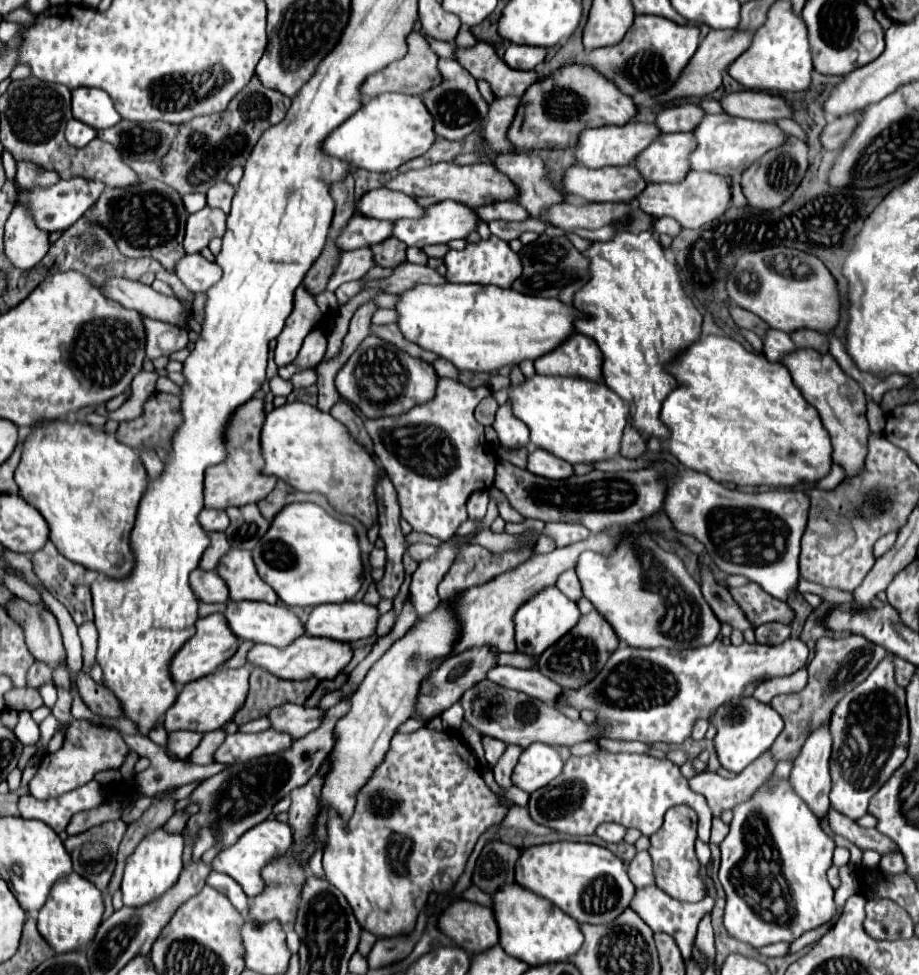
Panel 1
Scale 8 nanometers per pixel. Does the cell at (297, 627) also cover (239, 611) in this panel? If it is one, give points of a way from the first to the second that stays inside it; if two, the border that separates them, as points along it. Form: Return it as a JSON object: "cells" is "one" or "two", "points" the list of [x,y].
{"cells":"one","points":[[248,618]]}

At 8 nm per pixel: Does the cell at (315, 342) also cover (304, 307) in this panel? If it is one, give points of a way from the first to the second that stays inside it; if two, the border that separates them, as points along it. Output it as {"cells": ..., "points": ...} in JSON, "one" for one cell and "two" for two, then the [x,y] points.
{"cells":"two","points":[[279,368],[292,364],[292,361],[298,356],[299,350],[303,345],[304,339],[309,335],[309,332],[312,332],[312,329],[314,328]]}

